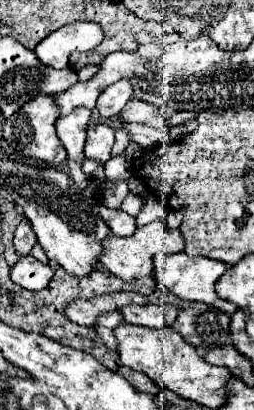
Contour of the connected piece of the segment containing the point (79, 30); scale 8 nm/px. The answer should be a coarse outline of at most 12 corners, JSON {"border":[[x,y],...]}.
{"border":[[76,21],[60,27],[34,53],[54,69],[68,65],[70,53],[102,43],[98,23]]}

